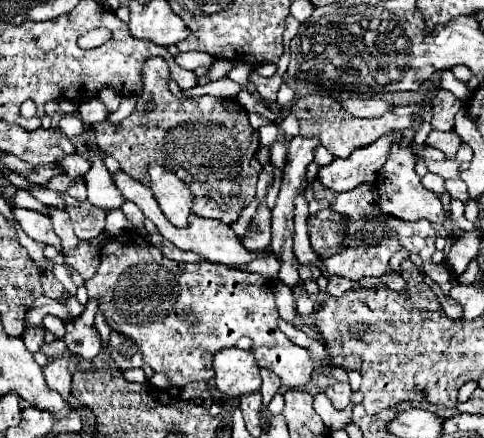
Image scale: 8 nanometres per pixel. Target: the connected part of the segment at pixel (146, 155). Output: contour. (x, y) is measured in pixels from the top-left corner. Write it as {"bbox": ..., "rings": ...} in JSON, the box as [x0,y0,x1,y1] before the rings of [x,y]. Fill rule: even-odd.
{"bbox":[93,59,259,225],"rings":[[[149,59],[143,69],[143,91],[151,94],[151,98],[137,100],[133,113],[139,116],[130,116],[131,124],[124,119],[121,123],[101,121],[99,125],[93,125],[95,141],[101,151],[119,161],[127,175],[137,177],[147,186],[150,185],[149,163],[155,161],[167,167],[189,183],[195,195],[195,215],[233,225],[241,217],[241,211],[255,199],[257,171],[249,165],[249,161],[259,149],[259,133],[249,125],[245,109],[235,99],[211,95],[199,99],[177,99],[167,89],[167,79],[169,69],[165,59]],[[150,101],[154,104],[152,109],[147,106]]]}

